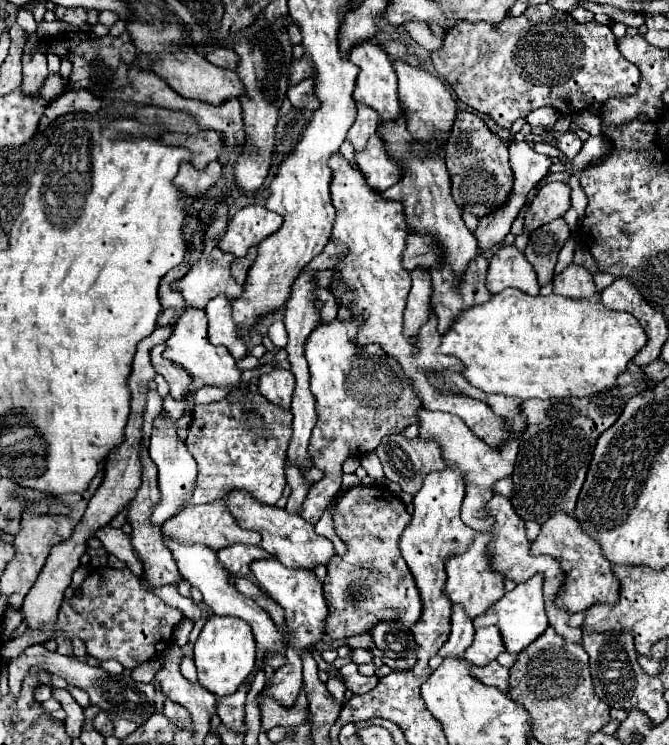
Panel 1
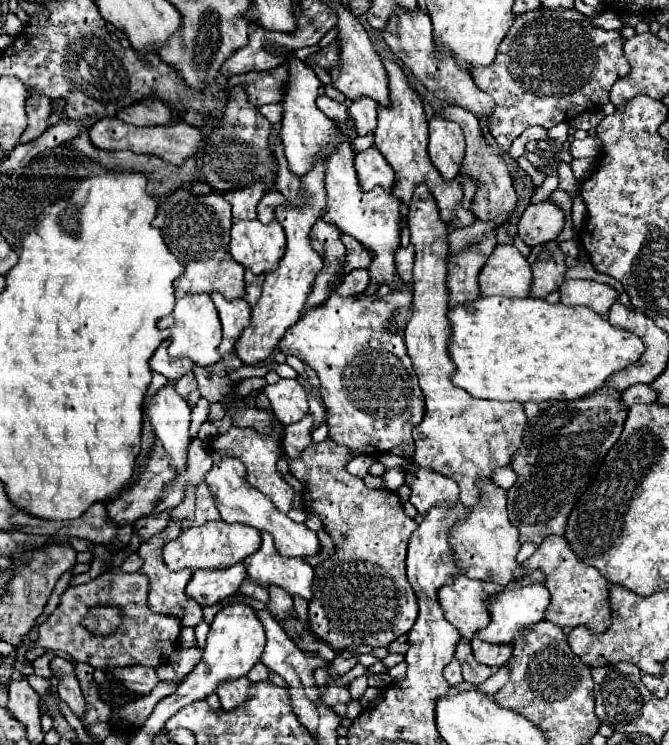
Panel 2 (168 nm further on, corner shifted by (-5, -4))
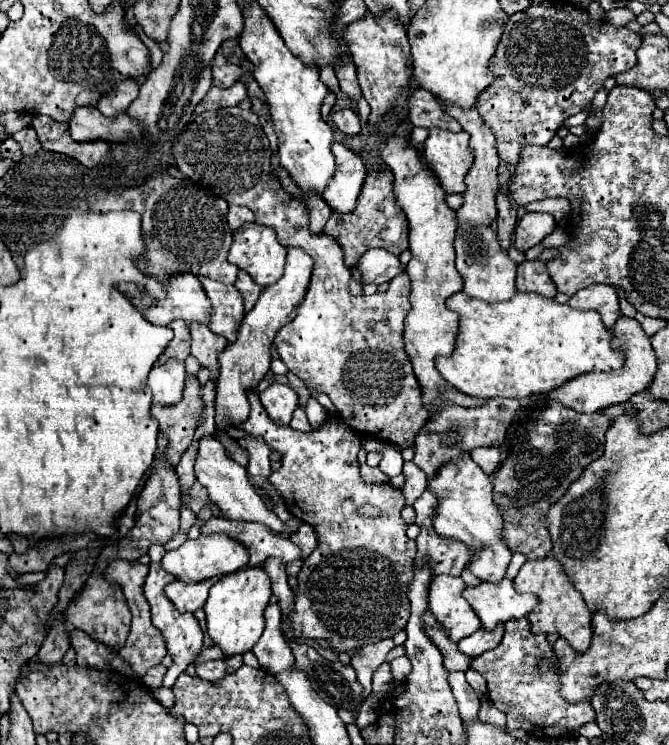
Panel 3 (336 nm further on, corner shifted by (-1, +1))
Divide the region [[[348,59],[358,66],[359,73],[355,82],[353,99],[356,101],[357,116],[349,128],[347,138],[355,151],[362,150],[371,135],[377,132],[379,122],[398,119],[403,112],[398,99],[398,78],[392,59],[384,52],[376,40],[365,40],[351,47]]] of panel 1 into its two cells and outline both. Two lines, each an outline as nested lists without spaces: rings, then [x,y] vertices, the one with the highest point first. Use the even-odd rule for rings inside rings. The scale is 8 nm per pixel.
[[[376,40],[358,42],[351,47],[348,59],[351,60],[351,63],[358,66],[359,69],[353,99],[356,102],[369,104],[369,107],[377,111],[379,118],[383,121],[398,119],[403,112],[398,99],[398,78],[396,78],[392,59],[384,52],[382,46],[379,46]]]
[[[356,102],[357,116],[349,128],[347,138],[353,144],[355,151],[362,150],[371,135],[377,132],[381,118],[369,104]]]

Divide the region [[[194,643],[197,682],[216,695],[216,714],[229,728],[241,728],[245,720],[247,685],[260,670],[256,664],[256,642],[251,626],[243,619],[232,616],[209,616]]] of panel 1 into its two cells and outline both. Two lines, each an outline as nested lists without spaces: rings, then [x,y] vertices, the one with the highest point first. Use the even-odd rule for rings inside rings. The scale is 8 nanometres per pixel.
[[[209,616],[194,643],[197,682],[216,697],[233,695],[256,664],[256,642],[251,626],[243,619],[232,616]]]
[[[255,664],[253,672],[245,679],[239,689],[233,695],[216,697],[216,714],[221,719],[222,724],[229,728],[241,728],[245,720],[245,697],[247,697],[247,685],[260,670],[261,666]]]

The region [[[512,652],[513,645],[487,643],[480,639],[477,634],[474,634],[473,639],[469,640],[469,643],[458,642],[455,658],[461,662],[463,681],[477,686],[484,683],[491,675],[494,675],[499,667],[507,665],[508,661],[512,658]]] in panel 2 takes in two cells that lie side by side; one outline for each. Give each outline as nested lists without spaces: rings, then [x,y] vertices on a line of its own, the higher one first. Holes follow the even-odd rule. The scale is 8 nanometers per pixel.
[[[477,634],[473,635],[473,639],[469,640],[469,644],[475,659],[490,668],[499,668],[507,665],[512,658],[513,645],[487,643],[480,639]]]
[[[458,642],[455,658],[461,662],[463,681],[475,686],[484,683],[498,671],[498,668],[490,668],[479,663],[472,654],[471,645],[466,642]]]

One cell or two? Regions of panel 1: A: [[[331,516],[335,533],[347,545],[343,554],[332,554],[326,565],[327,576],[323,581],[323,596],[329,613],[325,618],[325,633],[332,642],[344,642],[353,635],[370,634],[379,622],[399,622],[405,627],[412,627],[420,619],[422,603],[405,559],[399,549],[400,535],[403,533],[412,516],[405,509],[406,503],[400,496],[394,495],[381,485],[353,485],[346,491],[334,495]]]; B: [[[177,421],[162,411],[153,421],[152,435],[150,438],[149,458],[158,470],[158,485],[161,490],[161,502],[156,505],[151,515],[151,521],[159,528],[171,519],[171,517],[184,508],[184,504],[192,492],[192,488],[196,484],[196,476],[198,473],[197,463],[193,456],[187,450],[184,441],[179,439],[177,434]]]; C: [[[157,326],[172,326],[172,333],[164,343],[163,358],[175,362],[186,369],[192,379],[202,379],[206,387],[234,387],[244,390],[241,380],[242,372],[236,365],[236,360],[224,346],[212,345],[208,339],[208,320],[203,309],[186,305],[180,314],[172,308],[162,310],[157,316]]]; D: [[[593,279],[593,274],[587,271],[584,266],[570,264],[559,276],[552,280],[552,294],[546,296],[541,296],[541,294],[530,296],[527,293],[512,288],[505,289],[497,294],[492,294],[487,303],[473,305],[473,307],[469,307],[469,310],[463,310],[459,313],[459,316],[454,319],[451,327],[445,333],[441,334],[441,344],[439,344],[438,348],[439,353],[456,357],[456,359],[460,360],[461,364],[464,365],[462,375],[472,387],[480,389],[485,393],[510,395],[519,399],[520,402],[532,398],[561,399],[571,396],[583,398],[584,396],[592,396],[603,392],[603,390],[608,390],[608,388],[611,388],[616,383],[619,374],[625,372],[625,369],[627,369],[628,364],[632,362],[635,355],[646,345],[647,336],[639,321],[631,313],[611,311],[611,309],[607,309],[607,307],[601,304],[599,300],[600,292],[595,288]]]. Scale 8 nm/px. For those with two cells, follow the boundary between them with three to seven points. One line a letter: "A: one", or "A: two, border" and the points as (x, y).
A: one
B: one
C: one
D: two, border (552, 294), (578, 299), (598, 299)

